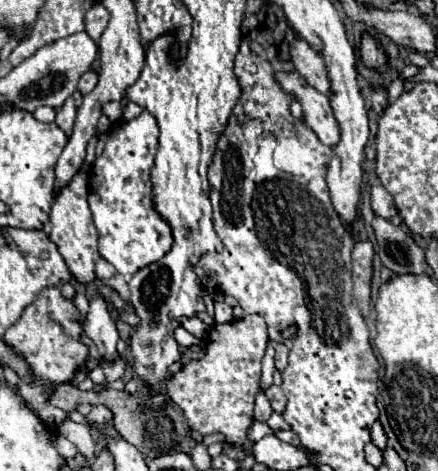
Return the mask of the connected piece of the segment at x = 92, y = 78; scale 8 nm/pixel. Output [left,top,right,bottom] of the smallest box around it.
[78,70,98,94]

